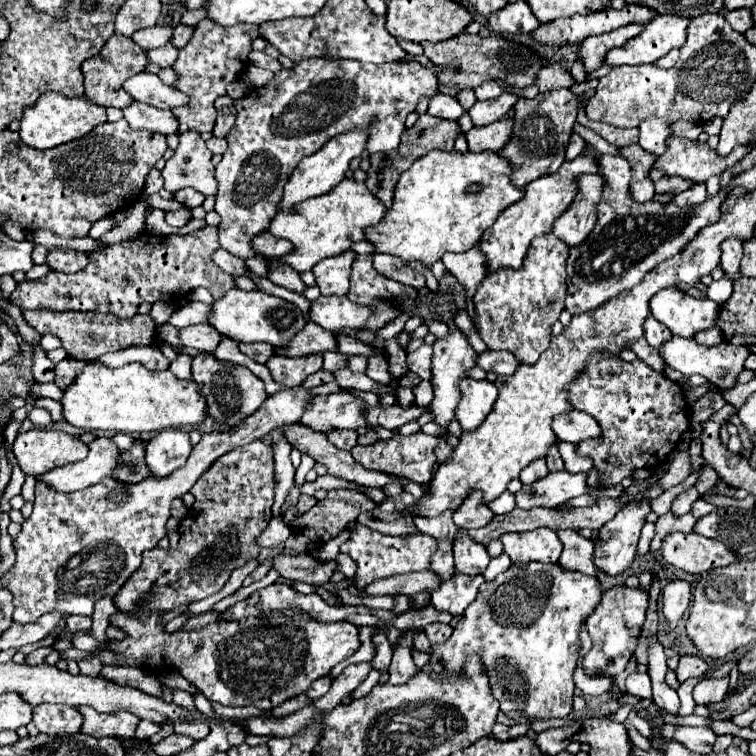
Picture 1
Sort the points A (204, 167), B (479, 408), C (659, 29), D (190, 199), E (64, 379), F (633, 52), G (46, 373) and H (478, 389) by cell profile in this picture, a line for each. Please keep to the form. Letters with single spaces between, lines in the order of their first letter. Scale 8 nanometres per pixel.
A
B H
C F
D
E
G

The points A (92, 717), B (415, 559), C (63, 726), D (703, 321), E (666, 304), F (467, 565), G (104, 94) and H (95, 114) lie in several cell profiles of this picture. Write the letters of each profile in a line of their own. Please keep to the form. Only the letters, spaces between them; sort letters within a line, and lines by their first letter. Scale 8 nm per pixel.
A
B
C
D E
F
G
H

